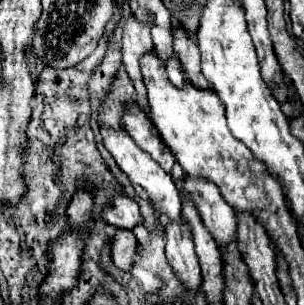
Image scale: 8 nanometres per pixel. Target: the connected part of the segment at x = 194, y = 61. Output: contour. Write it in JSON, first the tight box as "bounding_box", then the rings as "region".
{"bounding_box":[175,30,209,90],"region":[[[175,30],[175,54],[179,56],[189,82],[199,90],[209,90],[209,82],[201,72],[201,54],[197,44],[183,32]]]}

